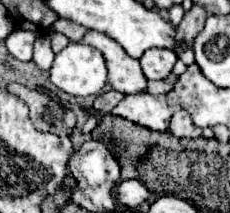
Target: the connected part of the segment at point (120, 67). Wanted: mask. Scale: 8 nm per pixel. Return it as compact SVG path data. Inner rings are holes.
M90 29L80 39L80 43L96 47L104 55L108 67L108 83L112 89L122 93L142 93L146 89L146 77L142 75L140 63L128 57L126 51L114 39Z

